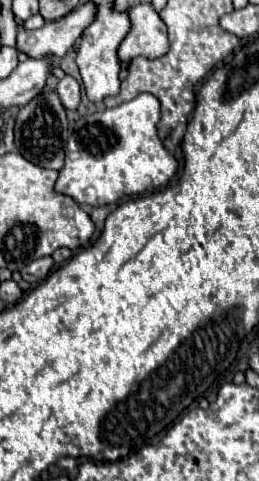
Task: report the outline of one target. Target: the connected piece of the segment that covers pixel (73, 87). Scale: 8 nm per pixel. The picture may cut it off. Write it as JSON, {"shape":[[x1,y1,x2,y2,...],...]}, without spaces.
{"shape":[[66,75,60,83,58,83,58,95,60,95,60,101,66,109,72,109,76,111,78,105,80,105,80,99,82,99,82,91,80,91,80,85,74,77]]}

